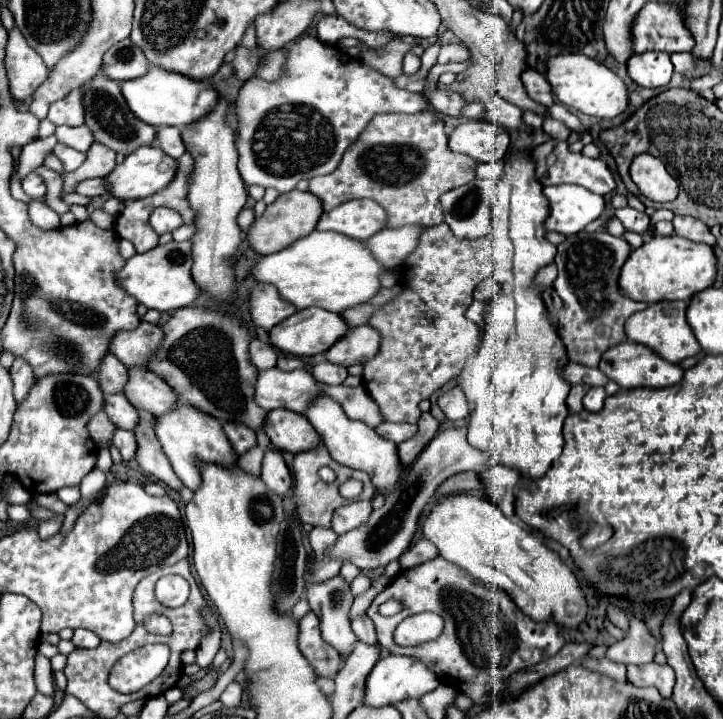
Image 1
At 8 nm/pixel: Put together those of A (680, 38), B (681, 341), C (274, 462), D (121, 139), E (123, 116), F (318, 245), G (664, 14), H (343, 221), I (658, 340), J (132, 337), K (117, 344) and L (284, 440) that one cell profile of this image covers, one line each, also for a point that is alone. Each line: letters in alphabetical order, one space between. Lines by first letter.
A G
B I
C
D E
F
H
J K
L

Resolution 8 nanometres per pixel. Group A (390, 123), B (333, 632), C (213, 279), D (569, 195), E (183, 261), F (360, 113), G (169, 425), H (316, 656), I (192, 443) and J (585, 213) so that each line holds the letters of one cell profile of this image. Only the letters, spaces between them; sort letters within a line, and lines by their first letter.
A
B
C
D J
E
F
G I
H

